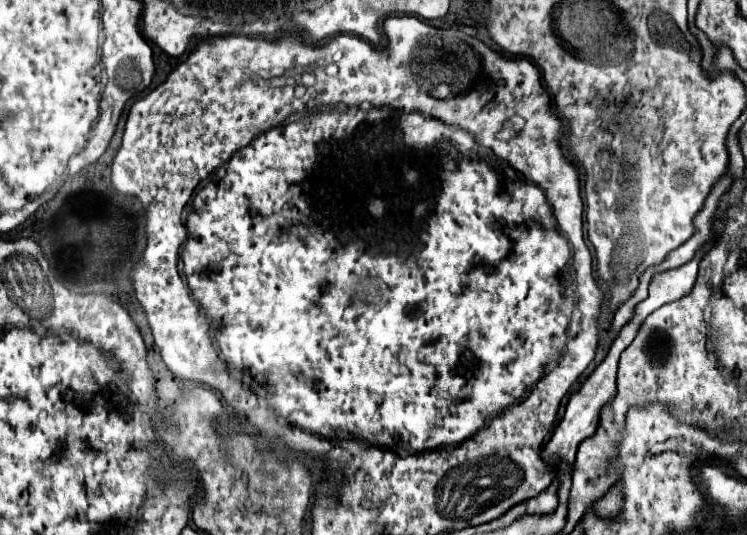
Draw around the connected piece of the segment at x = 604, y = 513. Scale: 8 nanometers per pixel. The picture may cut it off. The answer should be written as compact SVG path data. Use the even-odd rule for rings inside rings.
M612 486L596 504L594 504L594 512L600 514L600 518L612 518L618 512L622 512L624 506L624 492L618 486Z

